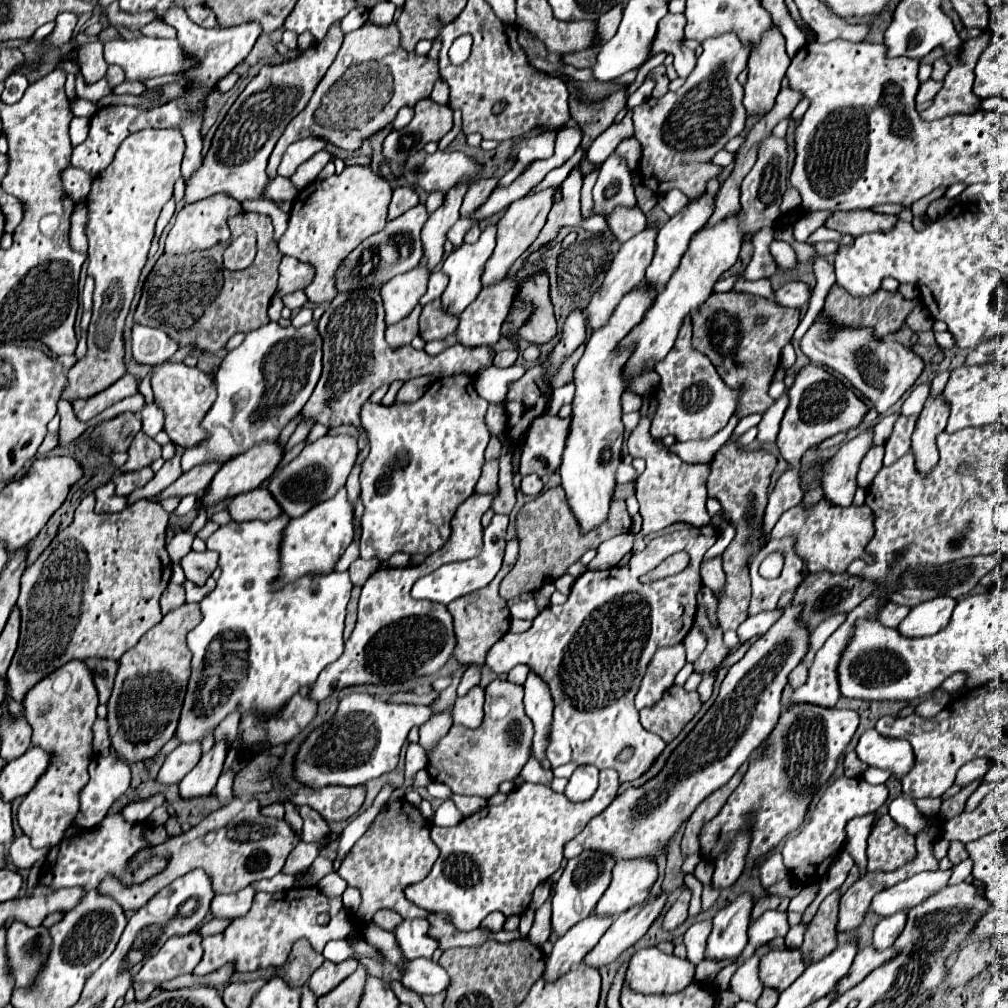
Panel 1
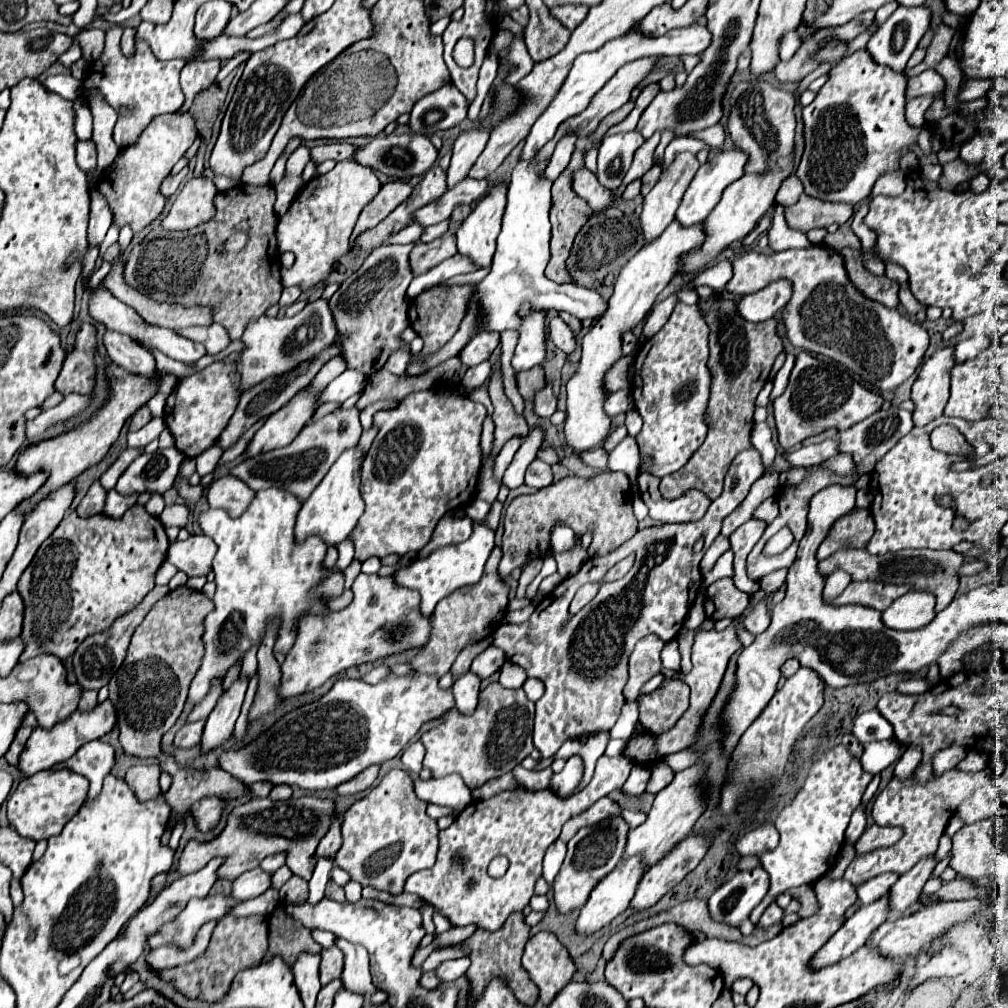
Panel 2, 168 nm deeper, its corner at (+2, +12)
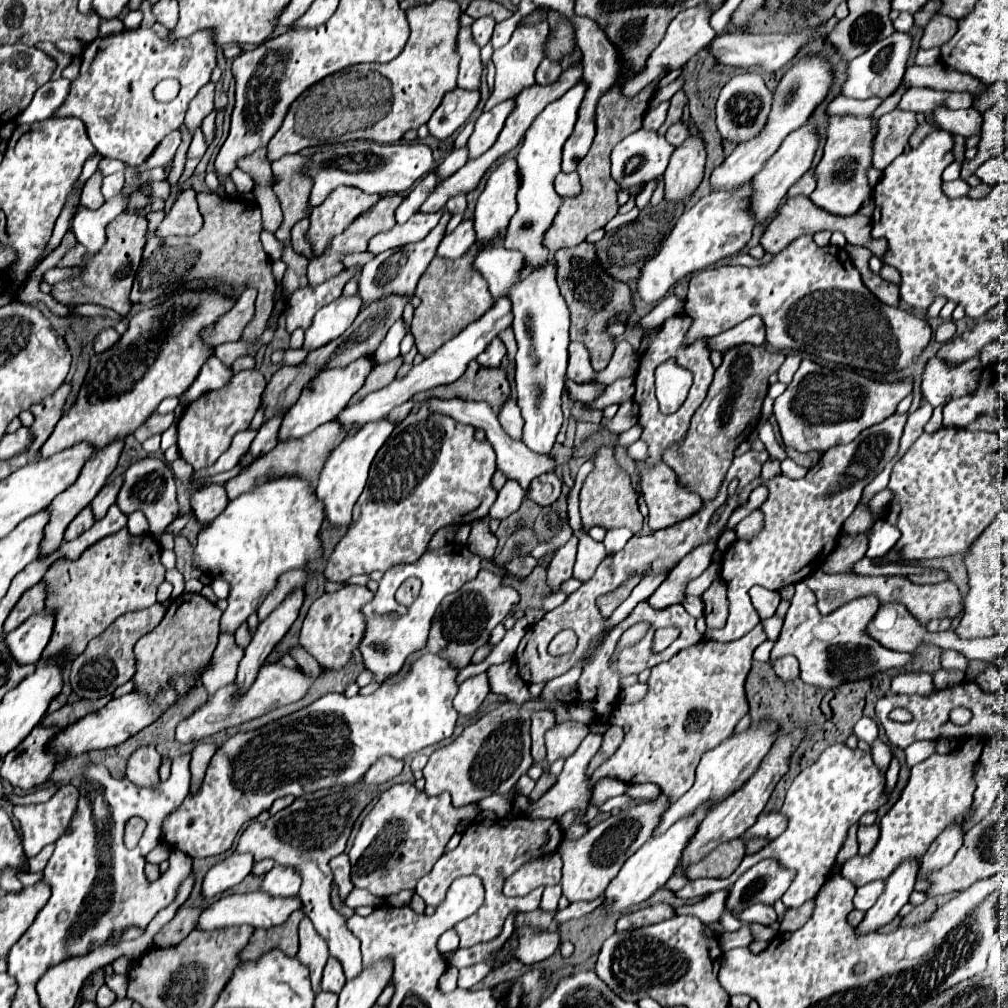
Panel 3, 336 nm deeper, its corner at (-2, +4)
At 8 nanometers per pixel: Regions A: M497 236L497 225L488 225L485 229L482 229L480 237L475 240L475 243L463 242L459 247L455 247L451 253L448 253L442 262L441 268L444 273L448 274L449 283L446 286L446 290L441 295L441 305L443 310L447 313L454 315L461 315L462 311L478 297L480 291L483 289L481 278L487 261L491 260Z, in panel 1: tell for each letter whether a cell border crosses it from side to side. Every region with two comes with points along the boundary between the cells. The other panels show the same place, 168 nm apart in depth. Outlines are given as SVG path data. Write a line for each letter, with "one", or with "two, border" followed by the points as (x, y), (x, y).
A: one

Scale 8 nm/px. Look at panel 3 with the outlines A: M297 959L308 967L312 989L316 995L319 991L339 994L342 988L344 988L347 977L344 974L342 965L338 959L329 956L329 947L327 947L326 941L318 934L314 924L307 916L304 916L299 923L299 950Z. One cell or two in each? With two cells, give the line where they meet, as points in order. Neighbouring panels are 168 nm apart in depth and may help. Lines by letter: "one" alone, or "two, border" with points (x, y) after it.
A: two, border (329, 956), (322, 969), (319, 981), (319, 988), (321, 990)

